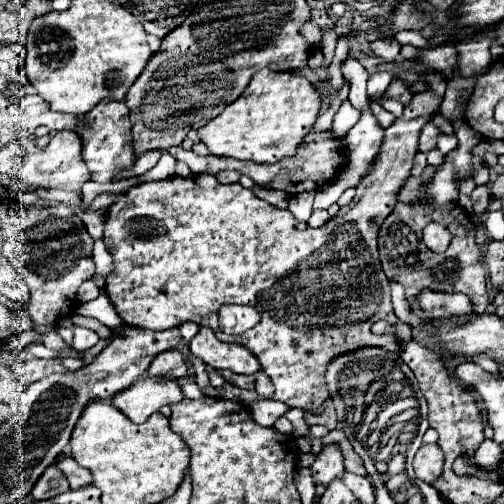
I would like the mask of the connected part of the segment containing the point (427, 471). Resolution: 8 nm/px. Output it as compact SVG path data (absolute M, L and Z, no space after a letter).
M422 445L414 457L414 473L424 483L434 483L444 465L444 455L438 445Z

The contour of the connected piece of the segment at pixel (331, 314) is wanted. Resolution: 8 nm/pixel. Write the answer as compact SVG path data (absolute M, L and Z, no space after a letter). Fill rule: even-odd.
M426 89L422 93L416 93L412 97L412 103L408 103L404 107L404 113L396 119L396 123L392 127L386 129L386 137L384 137L384 143L382 143L382 149L380 149L380 157L376 159L372 171L362 179L362 183L356 187L356 197L350 205L342 207L340 213L336 217L332 217L324 227L320 229L312 229L312 227L306 227L304 231L298 231L294 227L294 215L288 211L288 209L278 209L258 197L254 197L254 193L250 189L244 189L240 183L234 183L234 185L222 185L216 181L214 175L192 175L188 179L184 177L170 177L170 179L164 179L164 181L152 181L152 183L140 183L132 189L128 189L126 193L122 195L116 195L116 201L114 205L108 209L108 215L106 215L106 229L104 229L104 241L106 241L106 247L108 251L112 253L112 259L114 259L114 267L110 271L110 275L106 277L106 295L110 297L112 305L116 307L120 319L130 325L130 327L140 327L140 329L154 329L154 331L162 331L162 329L170 329L170 327L178 327L186 321L194 321L198 325L206 325L210 329L214 329L216 337L220 341L232 341L232 343L240 343L244 345L262 365L264 373L270 377L272 385L274 385L274 399L276 401L282 401L290 407L298 407L302 411L312 411L316 407L320 407L330 395L328 395L328 387L326 387L326 365L336 359L336 355L344 355L348 351L356 351L360 347L382 347L386 351L392 351L396 355L400 355L400 341L396 335L374 335L372 333L372 325L376 321L388 321L390 325L396 325L398 323L398 317L394 313L394 307L392 307L392 299L390 299L390 281L388 277L384 275L382 267L380 267L380 259L378 259L378 231L380 231L380 225L384 223L386 215L390 215L394 211L394 205L398 201L398 193L400 193L400 187L404 187L404 179L410 177L410 169L412 169L412 159L418 151L418 135L422 131L422 127L426 123L430 123L430 119L440 111L440 103L442 103L442 97L436 95L432 89ZM226 303L240 303L240 305L252 305L258 313L260 313L260 323L254 325L252 329L248 329L246 333L242 335L226 335L218 329L218 309L220 305L226 305Z

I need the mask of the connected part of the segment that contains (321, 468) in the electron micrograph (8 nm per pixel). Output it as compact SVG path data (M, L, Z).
M330 443L322 449L322 453L316 457L314 465L312 465L312 477L316 481L316 485L328 485L334 477L344 473L344 459L342 459L342 451L336 443Z

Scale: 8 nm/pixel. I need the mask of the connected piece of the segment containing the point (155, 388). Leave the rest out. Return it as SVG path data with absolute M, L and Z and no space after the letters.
M142 375L132 383L132 387L114 395L112 405L116 405L116 409L120 409L132 423L144 423L160 407L180 403L182 399L184 395L176 379L164 375Z

